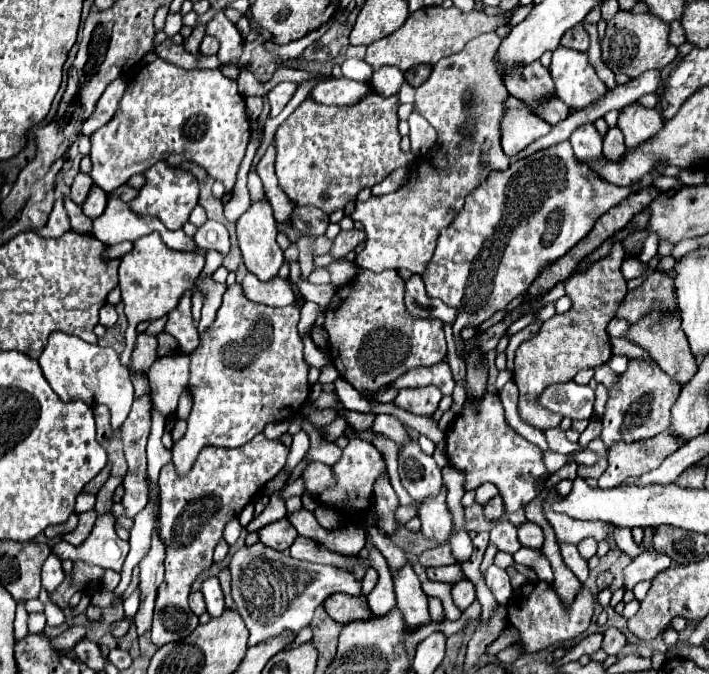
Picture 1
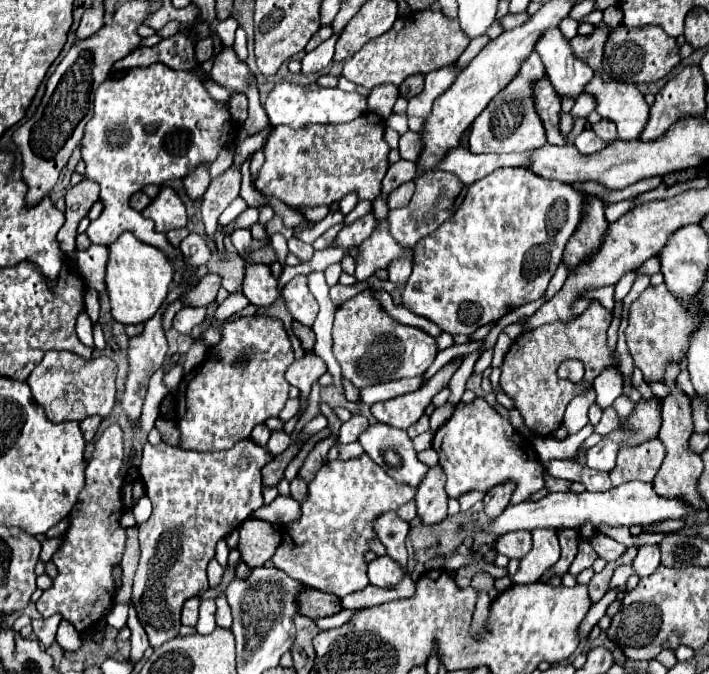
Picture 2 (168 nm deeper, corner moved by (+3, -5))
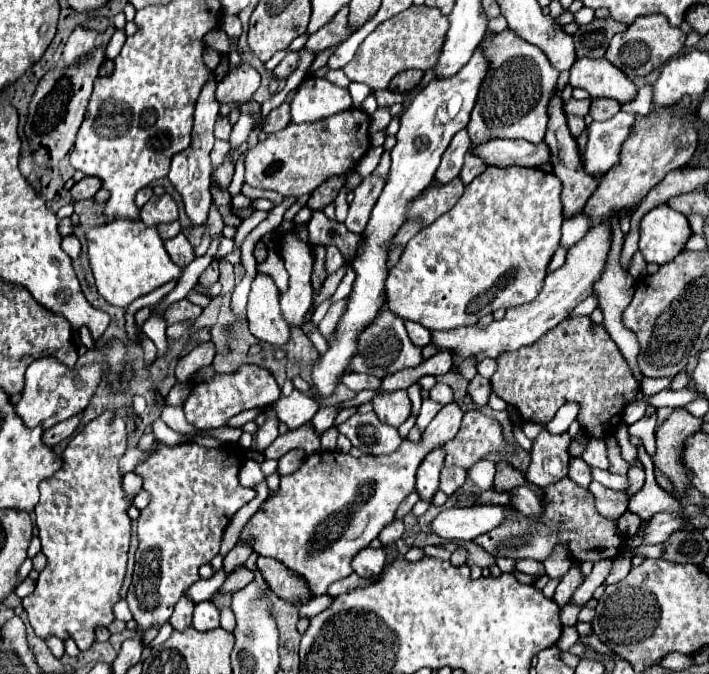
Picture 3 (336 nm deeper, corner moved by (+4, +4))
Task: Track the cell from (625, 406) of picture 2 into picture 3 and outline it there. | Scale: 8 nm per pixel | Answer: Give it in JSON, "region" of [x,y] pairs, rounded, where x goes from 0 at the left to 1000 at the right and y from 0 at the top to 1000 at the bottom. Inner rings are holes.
{"region":[[[904,593],[904,596],[887,596],[879,608],[879,626],[882,629],[893,629],[898,626],[901,620],[910,617],[910,605],[913,605],[913,596]]]}

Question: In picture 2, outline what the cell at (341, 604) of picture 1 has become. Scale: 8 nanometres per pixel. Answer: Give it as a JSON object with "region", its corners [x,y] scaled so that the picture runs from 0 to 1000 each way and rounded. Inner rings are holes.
{"region":[[[432,871],[420,886],[417,886],[417,901],[426,912],[437,915],[437,918],[451,918],[451,915],[465,915],[477,907],[482,907],[480,901],[480,889],[471,883],[463,883],[457,877],[446,877]]]}

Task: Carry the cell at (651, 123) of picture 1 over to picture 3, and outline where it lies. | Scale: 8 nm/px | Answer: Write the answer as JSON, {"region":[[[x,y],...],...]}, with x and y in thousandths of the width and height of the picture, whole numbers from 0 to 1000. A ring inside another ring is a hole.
{"region":[[[853,86],[814,89],[805,101],[803,125],[828,134],[834,145],[865,145],[876,157],[893,151],[898,142],[898,128]]]}

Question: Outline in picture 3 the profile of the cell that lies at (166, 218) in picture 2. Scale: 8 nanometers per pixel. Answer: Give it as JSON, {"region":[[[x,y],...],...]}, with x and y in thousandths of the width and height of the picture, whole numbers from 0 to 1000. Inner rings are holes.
{"region":[[[238,288],[213,291],[213,297],[199,309],[199,326],[207,335],[221,335],[227,329],[247,329],[252,323],[250,303]]]}

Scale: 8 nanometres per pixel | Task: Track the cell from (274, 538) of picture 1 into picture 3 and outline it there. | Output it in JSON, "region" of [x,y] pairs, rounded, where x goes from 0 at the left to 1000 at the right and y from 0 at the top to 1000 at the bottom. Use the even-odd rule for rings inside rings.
{"region":[[[337,804],[337,807],[317,825],[317,831],[315,831],[315,843],[317,843],[320,849],[329,849],[331,843],[343,840],[346,831],[348,831],[354,822],[357,822],[357,816],[354,816],[351,804]]]}

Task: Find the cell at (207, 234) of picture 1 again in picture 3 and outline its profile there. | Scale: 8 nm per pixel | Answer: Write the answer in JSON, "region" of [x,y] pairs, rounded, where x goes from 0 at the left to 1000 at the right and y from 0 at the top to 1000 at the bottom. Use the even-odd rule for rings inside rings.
{"region":[[[250,347],[247,353],[233,356],[233,368],[236,368],[241,386],[244,386],[255,401],[261,401],[261,398],[275,386],[275,371],[272,371],[272,365],[269,365],[269,359],[264,356],[261,347]]]}

